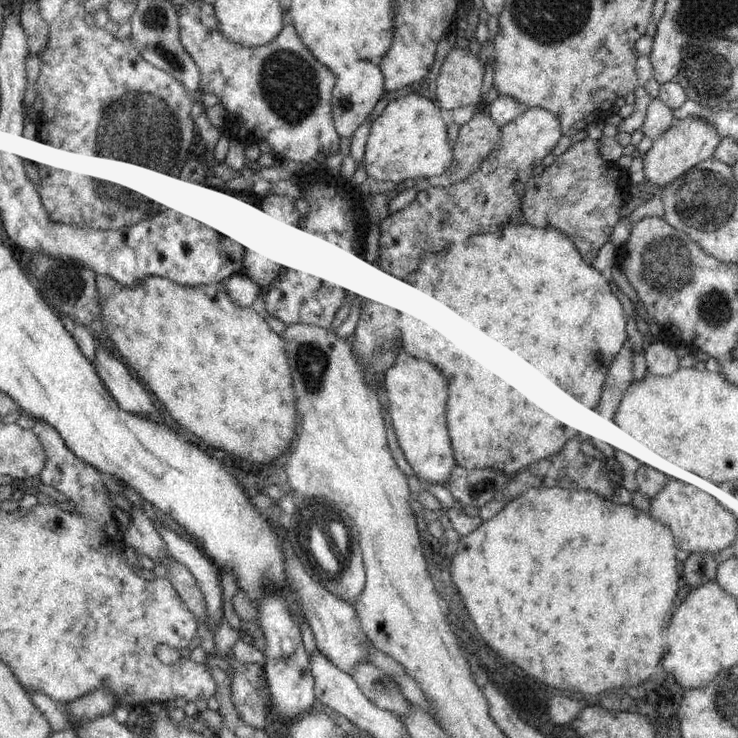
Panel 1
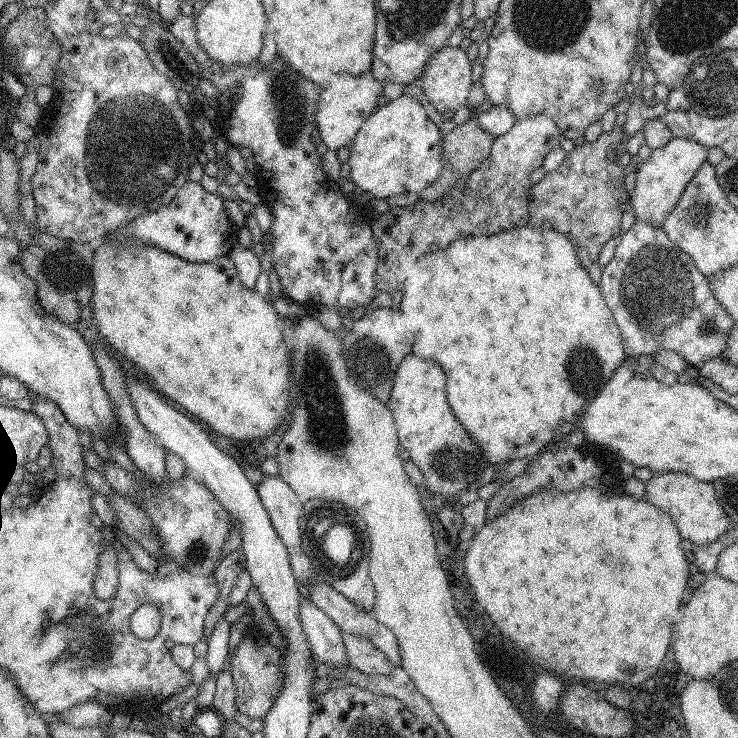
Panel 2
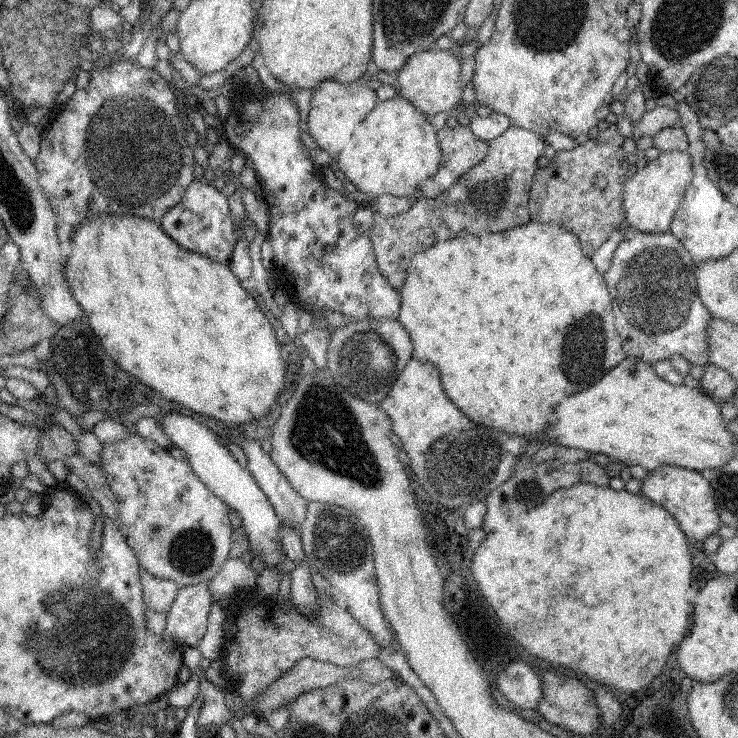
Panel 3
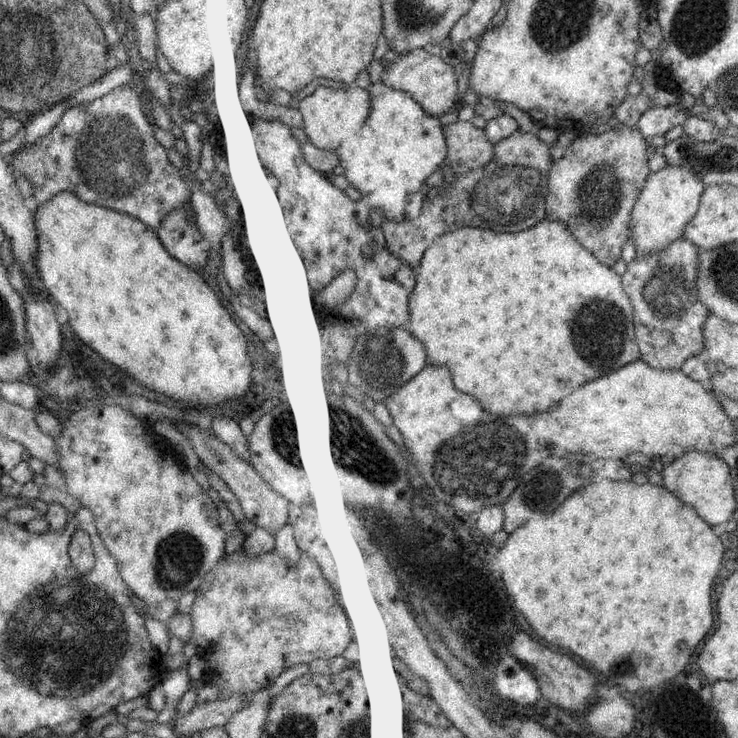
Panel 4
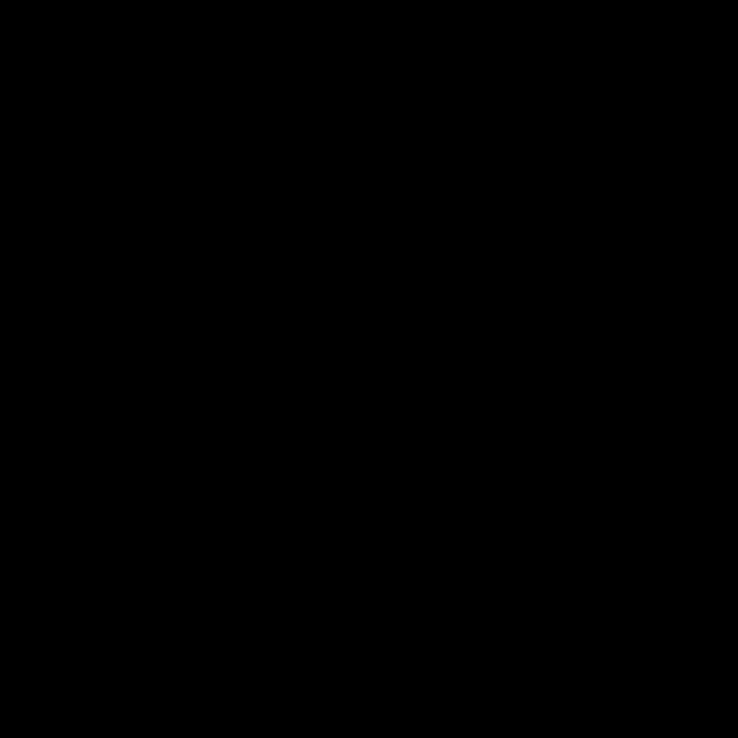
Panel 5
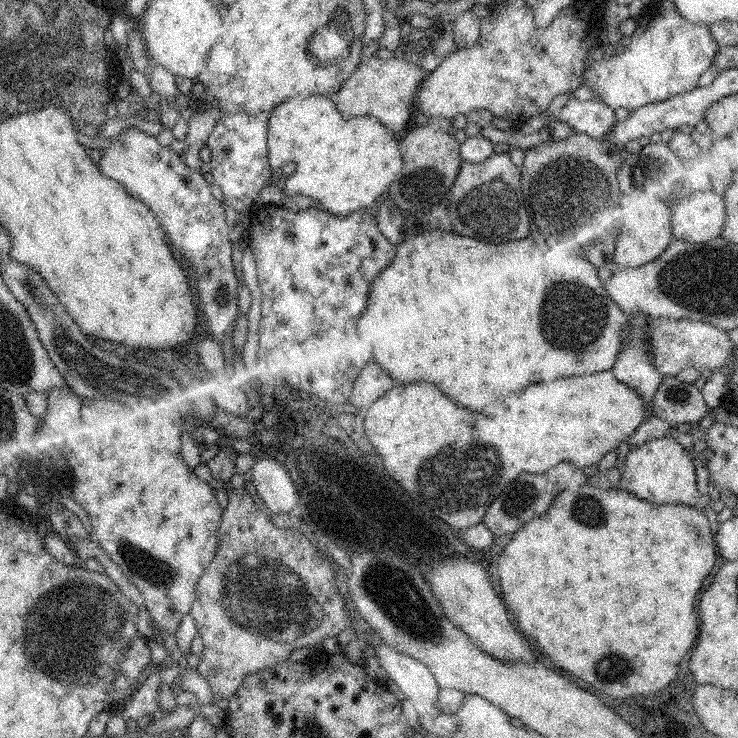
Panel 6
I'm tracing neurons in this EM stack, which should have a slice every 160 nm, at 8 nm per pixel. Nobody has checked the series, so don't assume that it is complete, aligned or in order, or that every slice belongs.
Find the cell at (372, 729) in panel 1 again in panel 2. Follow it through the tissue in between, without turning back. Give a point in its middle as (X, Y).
(323, 635)

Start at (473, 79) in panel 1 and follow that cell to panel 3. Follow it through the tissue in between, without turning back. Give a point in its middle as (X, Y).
(431, 81)

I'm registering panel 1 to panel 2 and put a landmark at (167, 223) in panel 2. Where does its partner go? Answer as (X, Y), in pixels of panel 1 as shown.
(161, 235)

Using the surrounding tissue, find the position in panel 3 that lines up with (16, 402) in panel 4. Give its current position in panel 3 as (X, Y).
(26, 400)

